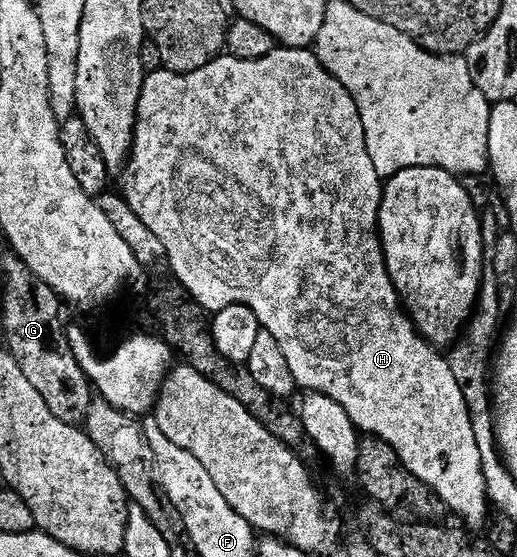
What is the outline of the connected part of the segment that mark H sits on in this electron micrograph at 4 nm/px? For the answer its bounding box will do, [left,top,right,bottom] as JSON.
[122,46,490,528]

